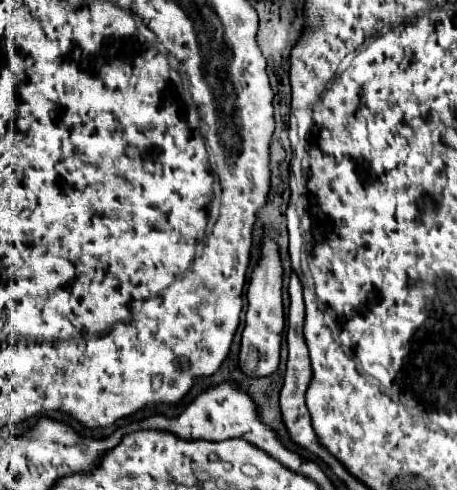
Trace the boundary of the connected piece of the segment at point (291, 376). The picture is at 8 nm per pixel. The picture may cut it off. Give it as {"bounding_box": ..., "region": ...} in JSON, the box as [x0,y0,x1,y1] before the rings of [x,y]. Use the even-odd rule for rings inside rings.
{"bounding_box":[280,274,338,472],"region":[[[292,274],[290,276],[290,284],[288,284],[288,294],[290,294],[290,310],[288,310],[288,334],[286,334],[286,340],[288,340],[288,368],[286,368],[286,378],[284,378],[284,388],[280,392],[280,408],[282,408],[282,418],[284,418],[284,424],[290,432],[290,438],[304,446],[306,450],[314,452],[318,458],[322,458],[334,472],[334,464],[338,464],[338,460],[320,444],[314,428],[312,428],[312,420],[310,420],[310,412],[306,408],[306,388],[310,384],[310,378],[312,378],[312,368],[310,368],[310,352],[306,348],[306,338],[302,336],[302,324],[304,324],[304,314],[306,314],[306,308],[304,308],[304,298],[302,298],[302,284],[300,284],[300,278],[298,274]]]}

